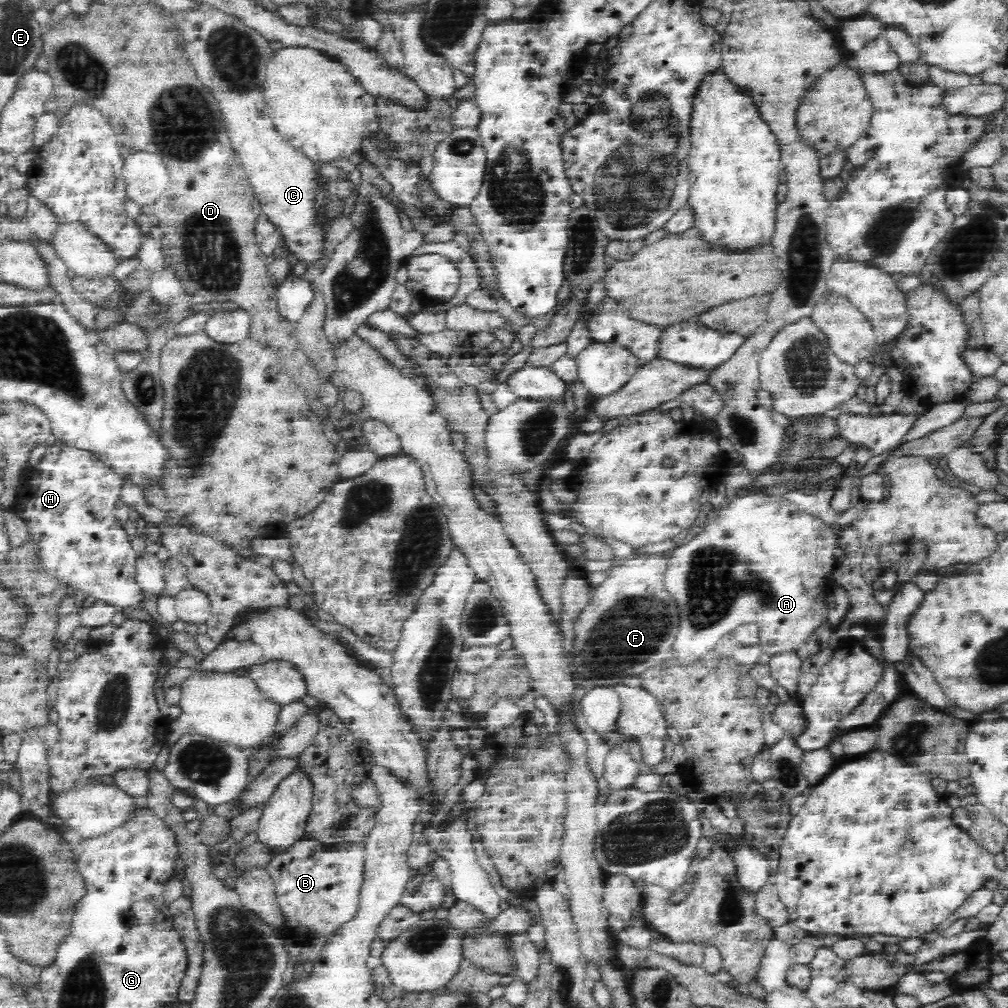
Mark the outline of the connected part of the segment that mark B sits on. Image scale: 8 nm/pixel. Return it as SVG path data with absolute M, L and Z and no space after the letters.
M302 839L290 845L284 852L274 855L266 865L266 872L276 884L277 903L284 915L288 932L294 928L306 928L309 939L324 936L330 938L345 922L352 920L358 910L359 893L363 884L365 843L340 842L338 845L322 845L317 840Z

